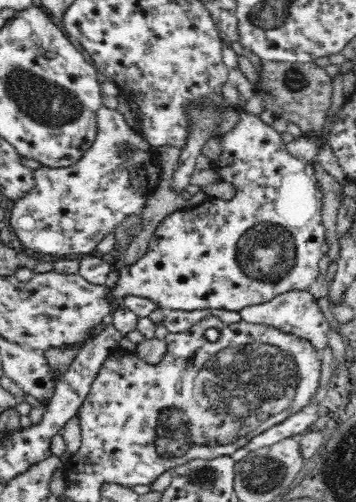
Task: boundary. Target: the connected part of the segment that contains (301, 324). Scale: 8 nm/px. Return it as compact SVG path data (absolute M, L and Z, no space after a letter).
M296 290L280 294L269 302L263 302L255 306L246 306L239 310L239 316L243 321L251 324L264 324L294 334L303 340L309 341L319 352L327 348L329 338L329 322L321 311L316 298L309 291Z

